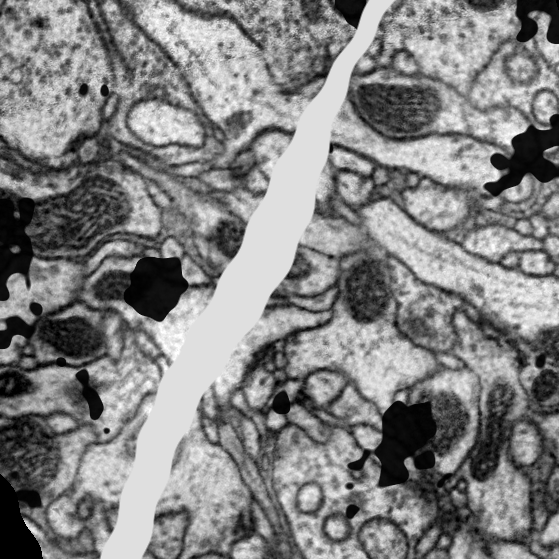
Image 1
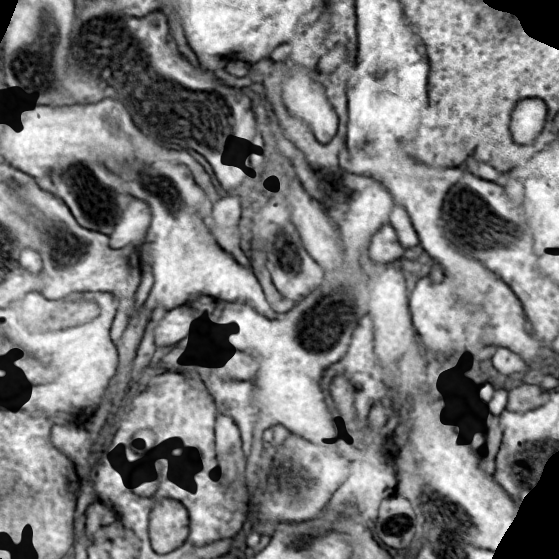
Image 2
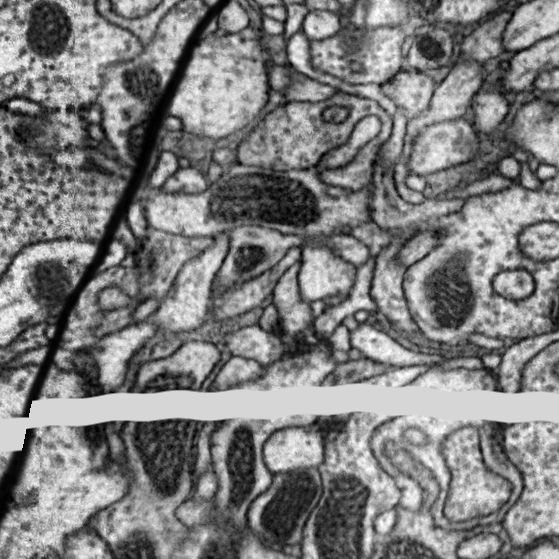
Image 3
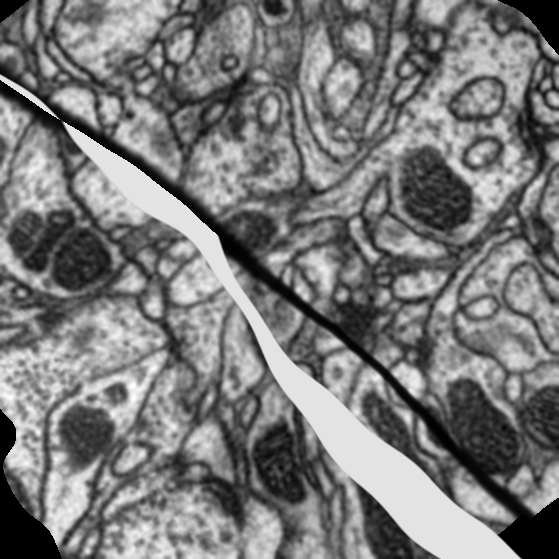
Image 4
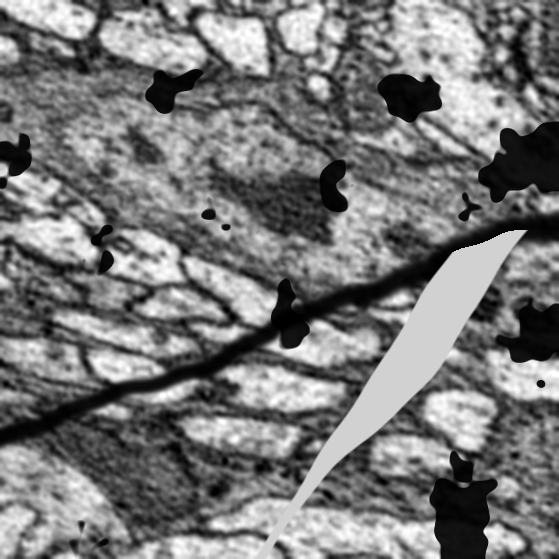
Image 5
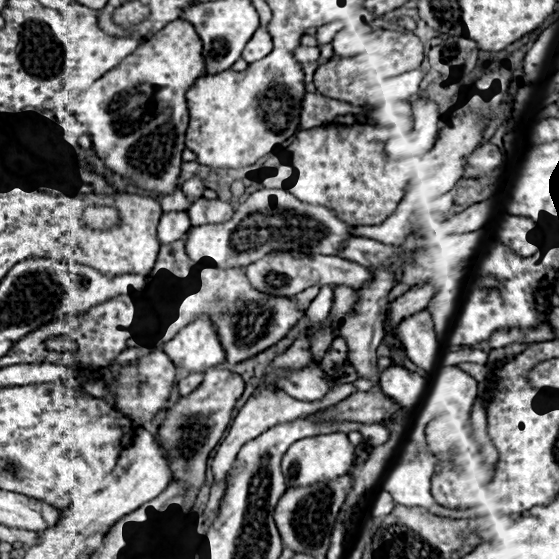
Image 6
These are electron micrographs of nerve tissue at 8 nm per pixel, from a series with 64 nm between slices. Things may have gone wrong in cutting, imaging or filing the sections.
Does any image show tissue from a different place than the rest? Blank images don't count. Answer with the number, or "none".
5

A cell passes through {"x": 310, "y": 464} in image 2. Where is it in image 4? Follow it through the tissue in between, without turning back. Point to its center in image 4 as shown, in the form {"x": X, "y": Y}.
{"x": 342, "y": 86}

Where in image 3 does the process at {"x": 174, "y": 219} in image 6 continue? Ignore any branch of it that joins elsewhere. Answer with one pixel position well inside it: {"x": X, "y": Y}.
{"x": 136, "y": 213}

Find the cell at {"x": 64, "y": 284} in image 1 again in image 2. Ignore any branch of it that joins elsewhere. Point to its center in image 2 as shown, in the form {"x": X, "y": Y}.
{"x": 44, "y": 138}

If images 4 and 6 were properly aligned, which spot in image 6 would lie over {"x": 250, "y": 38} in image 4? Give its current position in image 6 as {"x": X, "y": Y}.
{"x": 409, "y": 69}

